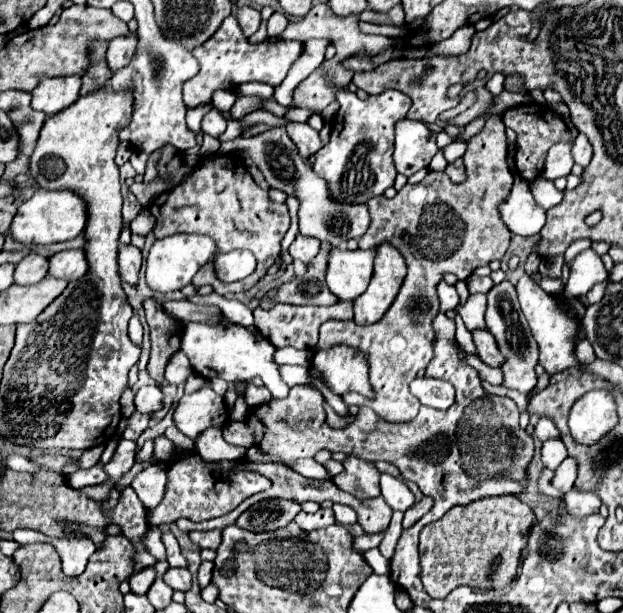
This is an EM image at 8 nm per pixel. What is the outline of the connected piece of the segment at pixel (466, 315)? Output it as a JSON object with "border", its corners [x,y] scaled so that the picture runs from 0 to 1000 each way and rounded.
{"border":[[[754,483],[748,489],[748,496],[742,496],[735,502],[735,512],[742,515],[751,542],[761,538],[780,538],[780,525],[777,525],[777,509],[780,509],[780,483]]]}

